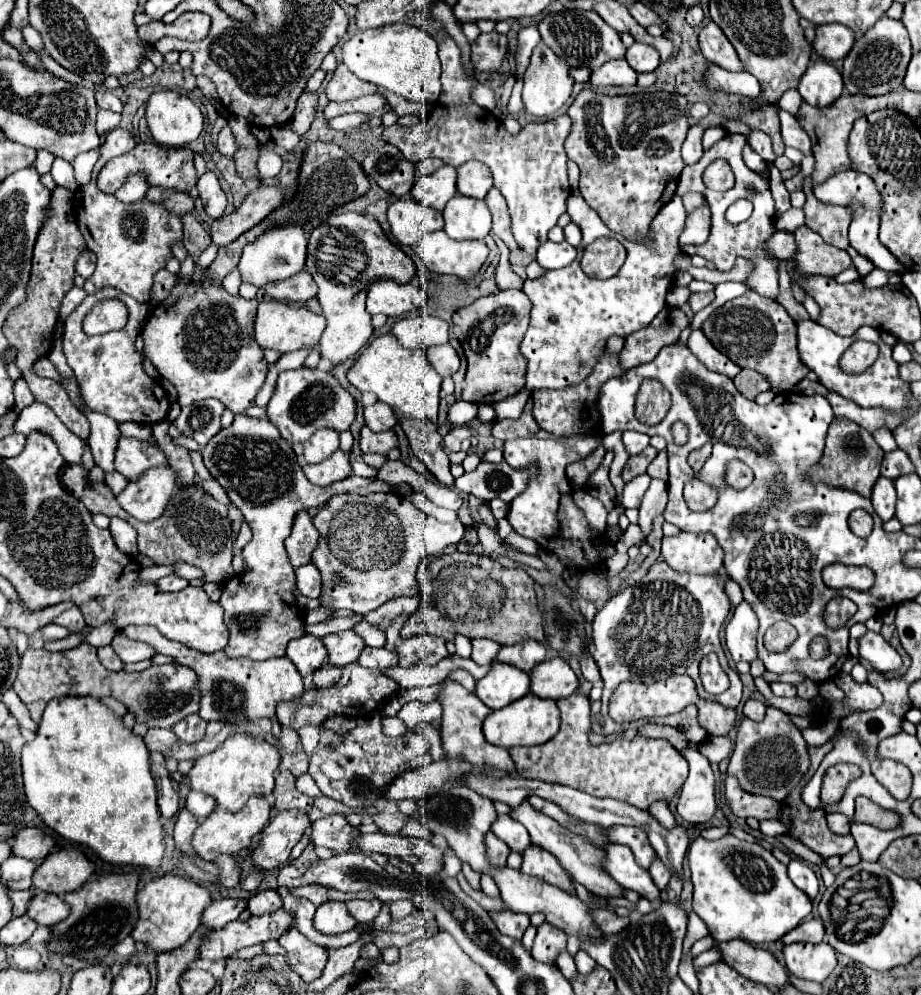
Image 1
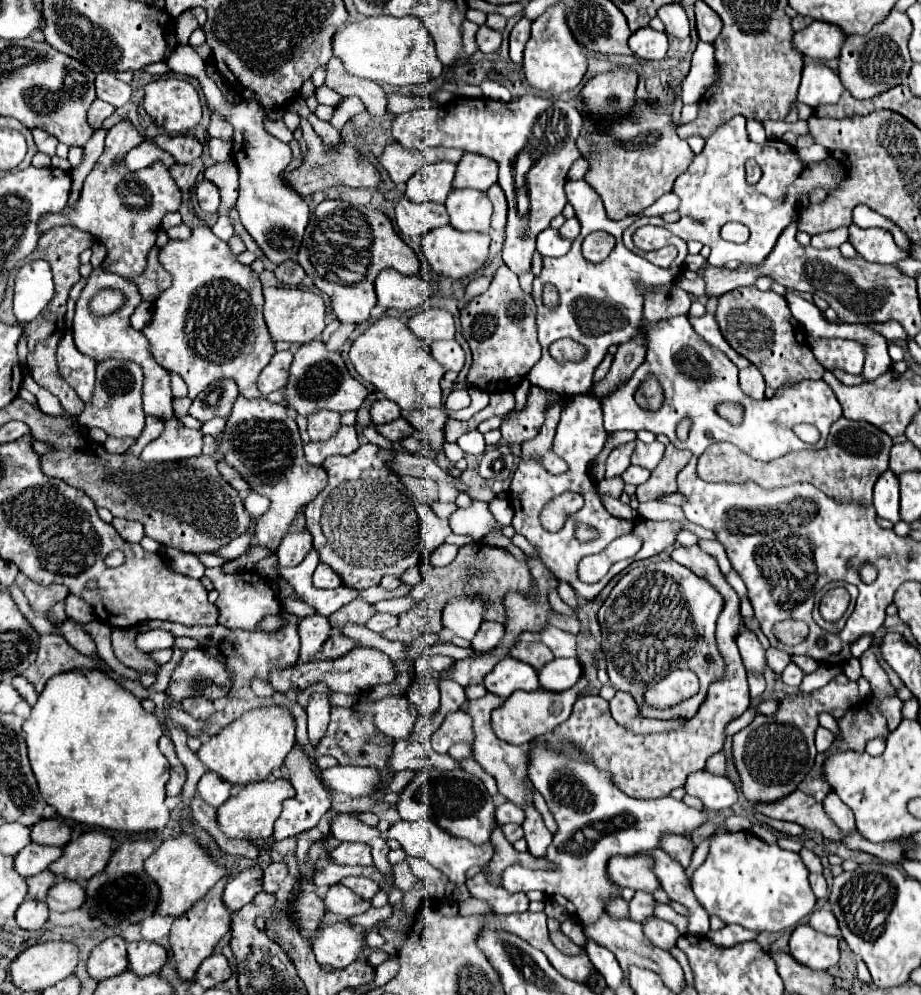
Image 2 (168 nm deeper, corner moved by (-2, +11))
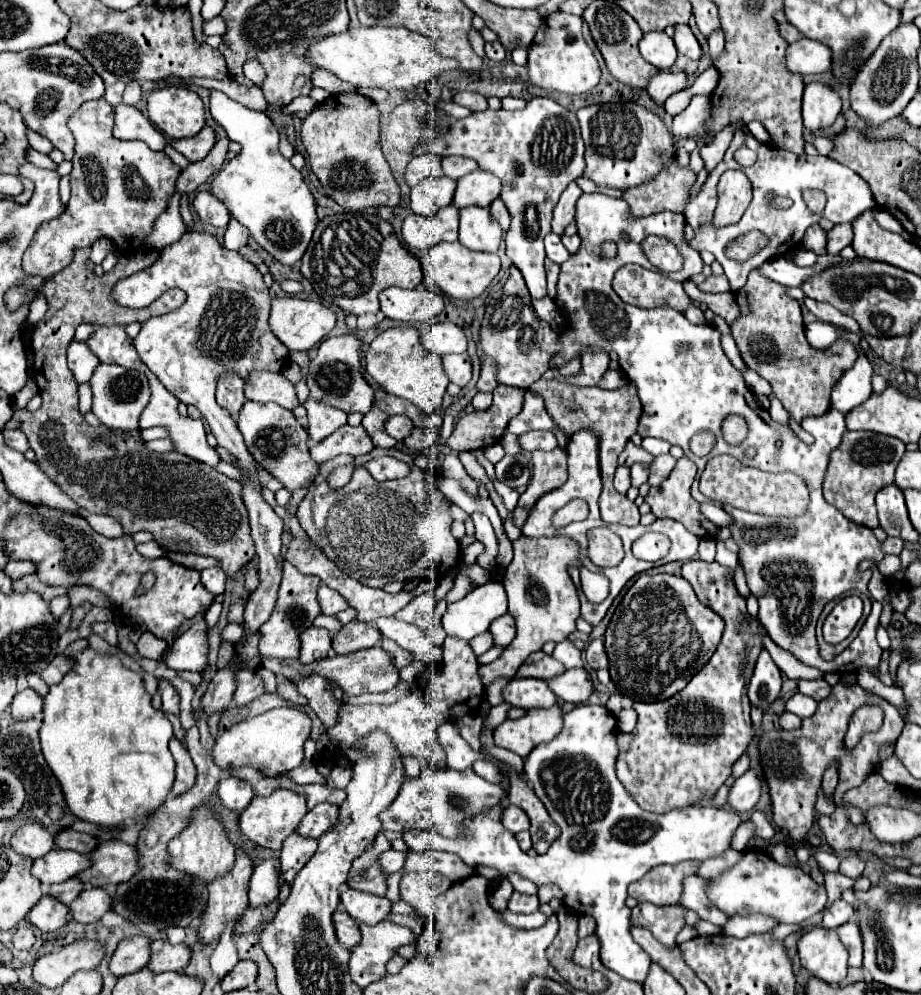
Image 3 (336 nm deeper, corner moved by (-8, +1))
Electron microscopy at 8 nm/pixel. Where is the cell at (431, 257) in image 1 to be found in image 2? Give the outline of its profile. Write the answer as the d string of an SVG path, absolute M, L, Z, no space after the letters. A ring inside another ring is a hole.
M450 224L430 230L424 236L424 242L422 242L424 256L426 256L428 264L432 266L432 270L438 272L438 274L450 276L450 278L464 278L464 276L476 272L478 268L482 268L486 258L488 258L488 246L490 246L490 236L488 234L458 232Z

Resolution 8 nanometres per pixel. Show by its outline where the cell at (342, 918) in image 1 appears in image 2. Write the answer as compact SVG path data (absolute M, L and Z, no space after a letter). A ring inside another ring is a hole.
M334 884L334 886L330 886L330 890L324 898L324 906L328 912L336 914L338 918L352 918L352 916L366 912L372 904L370 904L370 900L362 900L360 896L350 892L346 886Z

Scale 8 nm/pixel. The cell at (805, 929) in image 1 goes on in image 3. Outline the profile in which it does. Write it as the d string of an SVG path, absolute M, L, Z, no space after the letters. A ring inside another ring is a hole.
M856 920L846 922L844 926L840 926L838 936L842 940L842 944L848 948L850 952L850 966L860 966L862 968L862 938L860 938L860 926L856 926Z

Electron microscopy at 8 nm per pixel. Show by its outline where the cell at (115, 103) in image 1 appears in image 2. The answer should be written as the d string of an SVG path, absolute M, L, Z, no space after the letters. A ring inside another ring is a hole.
M104 72L104 74L96 74L96 94L100 100L108 100L112 106L120 108L130 100L130 86L116 80L116 76L112 72Z

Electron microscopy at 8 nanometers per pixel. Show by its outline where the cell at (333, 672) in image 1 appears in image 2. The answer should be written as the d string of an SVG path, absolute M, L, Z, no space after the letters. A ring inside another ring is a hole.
M332 632L332 636L322 646L322 654L324 654L324 658L334 660L334 658L342 658L342 654L350 652L354 646L356 646L354 640L342 636L340 632Z

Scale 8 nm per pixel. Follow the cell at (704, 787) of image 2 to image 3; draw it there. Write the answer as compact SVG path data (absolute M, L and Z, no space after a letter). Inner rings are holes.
M748 770L740 778L736 778L726 806L738 814L754 810L756 802L760 800L760 788L762 788L762 782L760 782L758 774L754 770Z

